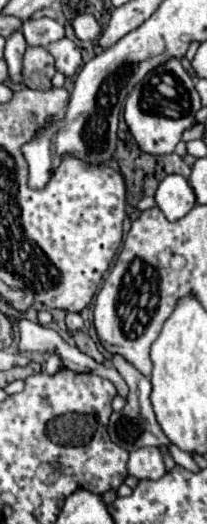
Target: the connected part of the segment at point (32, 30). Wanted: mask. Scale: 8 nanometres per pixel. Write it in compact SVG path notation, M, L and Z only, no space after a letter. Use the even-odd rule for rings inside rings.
M43 17L43 19L29 19L23 23L23 35L27 45L39 45L47 47L53 41L59 41L65 37L63 23Z

